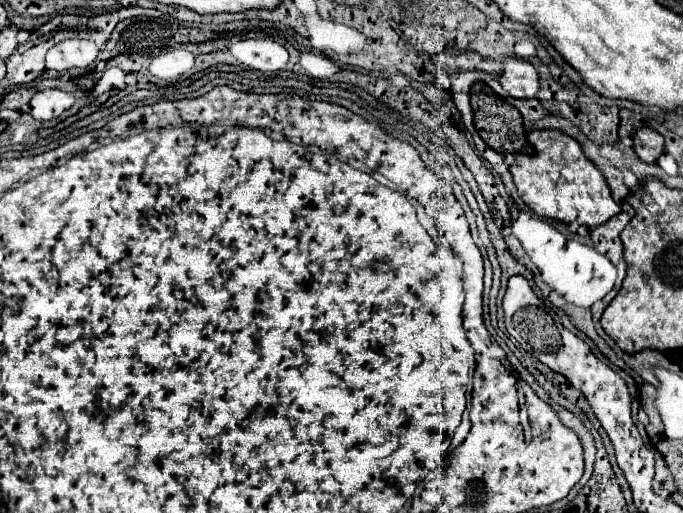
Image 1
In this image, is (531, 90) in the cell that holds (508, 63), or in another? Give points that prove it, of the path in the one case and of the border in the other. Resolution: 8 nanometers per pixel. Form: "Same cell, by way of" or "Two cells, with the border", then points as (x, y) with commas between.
Same cell, by way of (531, 77)

